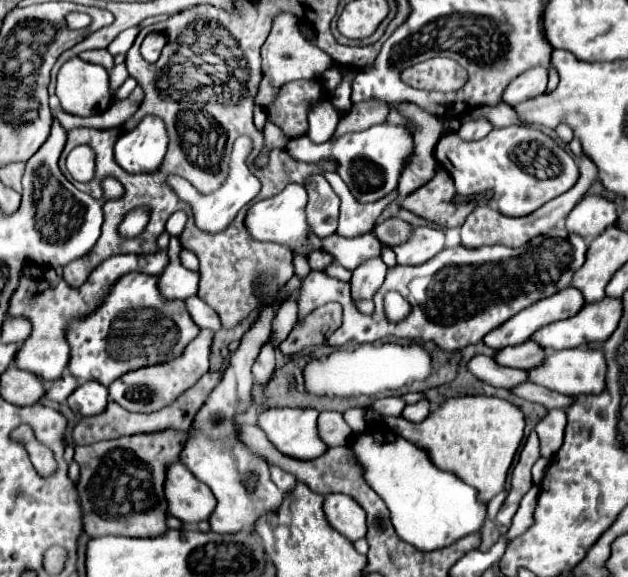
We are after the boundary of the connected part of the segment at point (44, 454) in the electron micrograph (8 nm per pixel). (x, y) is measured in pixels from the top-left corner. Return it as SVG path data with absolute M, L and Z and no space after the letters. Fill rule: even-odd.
M27 424L21 426L21 442L25 444L25 448L27 448L29 456L31 456L31 462L33 462L33 466L39 470L39 474L49 476L49 474L55 472L55 460L53 460L53 456L49 454L49 450L47 450L45 446L41 446L41 444L35 440L33 430L31 430Z

